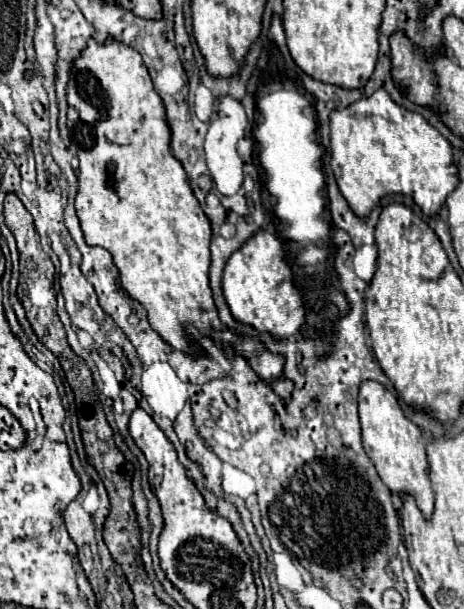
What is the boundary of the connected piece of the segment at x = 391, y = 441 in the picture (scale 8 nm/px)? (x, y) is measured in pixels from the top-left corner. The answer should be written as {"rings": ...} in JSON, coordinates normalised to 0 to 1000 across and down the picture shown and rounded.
{"rings":[[[789,624],[772,644],[772,677],[780,700],[780,729],[797,755],[806,759],[819,785],[845,808],[888,811],[901,834],[927,847],[935,837],[935,808],[922,785],[922,755],[918,755],[918,719],[909,706],[875,686],[862,660],[845,644],[836,644],[819,627]]]}

